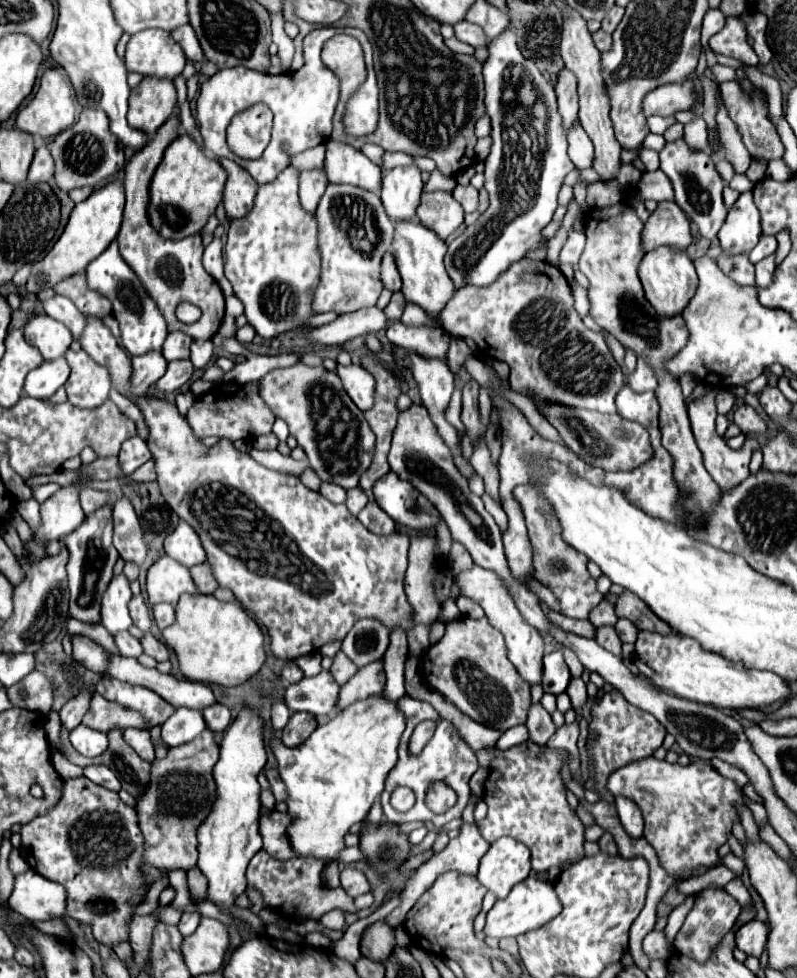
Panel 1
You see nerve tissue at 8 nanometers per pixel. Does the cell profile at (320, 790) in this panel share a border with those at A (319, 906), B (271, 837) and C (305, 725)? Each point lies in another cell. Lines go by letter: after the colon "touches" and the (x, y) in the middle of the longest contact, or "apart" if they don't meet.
A: touches (311, 857)
B: touches (287, 837)
C: touches (298, 744)

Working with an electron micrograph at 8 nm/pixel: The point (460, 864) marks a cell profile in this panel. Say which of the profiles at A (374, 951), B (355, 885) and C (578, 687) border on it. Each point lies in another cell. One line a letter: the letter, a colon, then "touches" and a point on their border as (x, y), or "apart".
A: touches (387, 924)
B: apart
C: apart

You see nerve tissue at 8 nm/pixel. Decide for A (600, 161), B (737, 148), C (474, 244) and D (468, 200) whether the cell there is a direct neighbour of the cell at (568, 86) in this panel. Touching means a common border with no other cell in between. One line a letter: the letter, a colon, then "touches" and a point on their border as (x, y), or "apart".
A: touches (576, 91)
B: apart
C: touches (557, 108)
D: apart

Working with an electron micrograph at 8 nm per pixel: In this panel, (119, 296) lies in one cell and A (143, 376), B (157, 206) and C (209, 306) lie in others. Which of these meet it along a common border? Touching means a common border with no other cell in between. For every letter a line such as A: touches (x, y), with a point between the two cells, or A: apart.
A: touches (146, 352)
B: apart
C: touches (142, 285)

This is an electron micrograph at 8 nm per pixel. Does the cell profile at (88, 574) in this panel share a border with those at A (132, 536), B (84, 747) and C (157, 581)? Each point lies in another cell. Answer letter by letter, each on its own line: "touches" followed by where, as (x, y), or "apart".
A: touches (112, 532)
B: apart
C: apart

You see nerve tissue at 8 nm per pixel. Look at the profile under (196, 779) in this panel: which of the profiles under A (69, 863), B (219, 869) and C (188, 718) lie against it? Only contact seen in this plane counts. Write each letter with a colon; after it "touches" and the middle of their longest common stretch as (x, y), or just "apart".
A: touches (141, 834)
B: touches (211, 807)
C: touches (190, 740)

